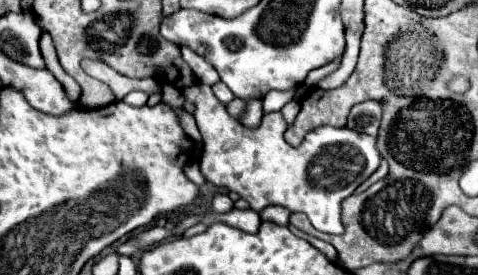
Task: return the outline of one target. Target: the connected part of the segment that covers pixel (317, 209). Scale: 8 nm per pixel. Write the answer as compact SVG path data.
M195 84L183 90L183 96L195 104L193 116L203 136L199 170L207 182L237 192L255 212L267 206L283 206L291 212L303 212L321 232L343 234L341 202L351 196L381 162L373 136L349 128L323 126L309 132L305 140L293 148L283 140L287 124L281 112L265 114L257 128L247 128L227 114L225 106L211 92L211 86Z

